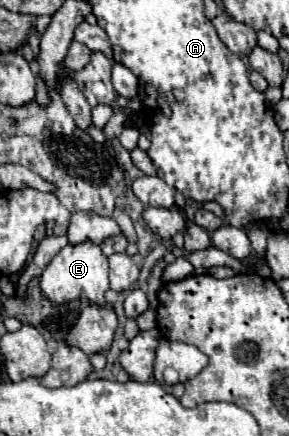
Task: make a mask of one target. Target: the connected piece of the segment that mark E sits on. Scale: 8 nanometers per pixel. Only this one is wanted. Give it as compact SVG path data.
M90 241L82 245L66 245L40 275L40 291L56 305L66 305L68 301L90 301L94 305L108 305L104 293L108 291L108 259L102 255L100 245Z

